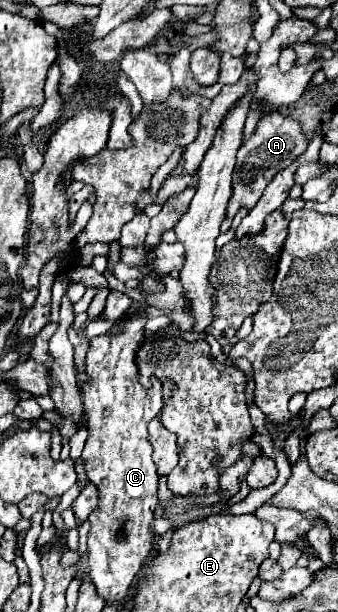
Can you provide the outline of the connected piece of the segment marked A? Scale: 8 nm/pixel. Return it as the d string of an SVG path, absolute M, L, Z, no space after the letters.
M266 112L260 118L254 136L246 144L240 146L238 156L236 156L236 168L232 174L232 198L228 202L226 218L222 222L224 232L232 226L232 220L242 206L252 210L258 204L260 196L264 194L264 190L270 184L270 180L274 178L274 174L278 170L282 170L284 166L288 166L298 154L302 154L306 150L306 146L308 146L308 140L302 134L300 124L296 120L286 118L280 112Z

